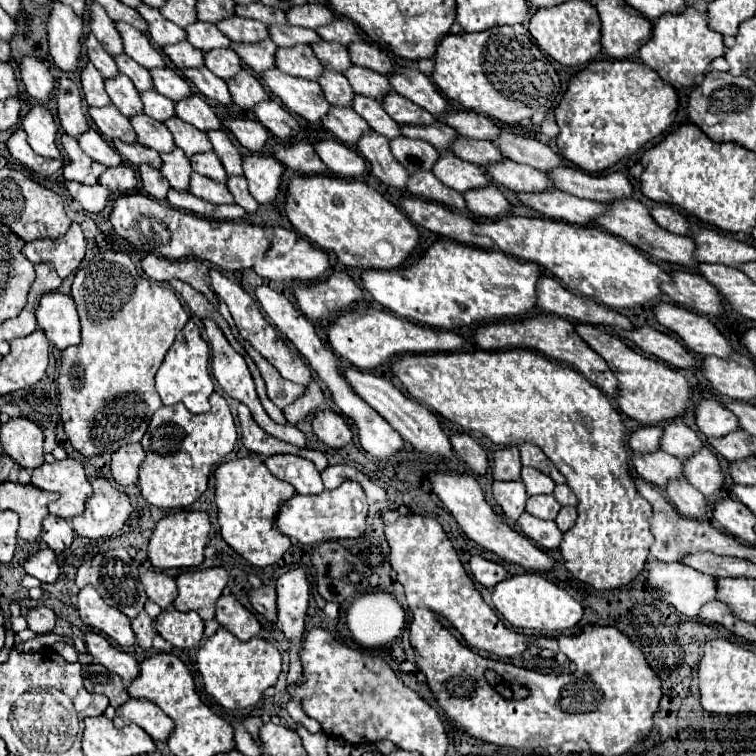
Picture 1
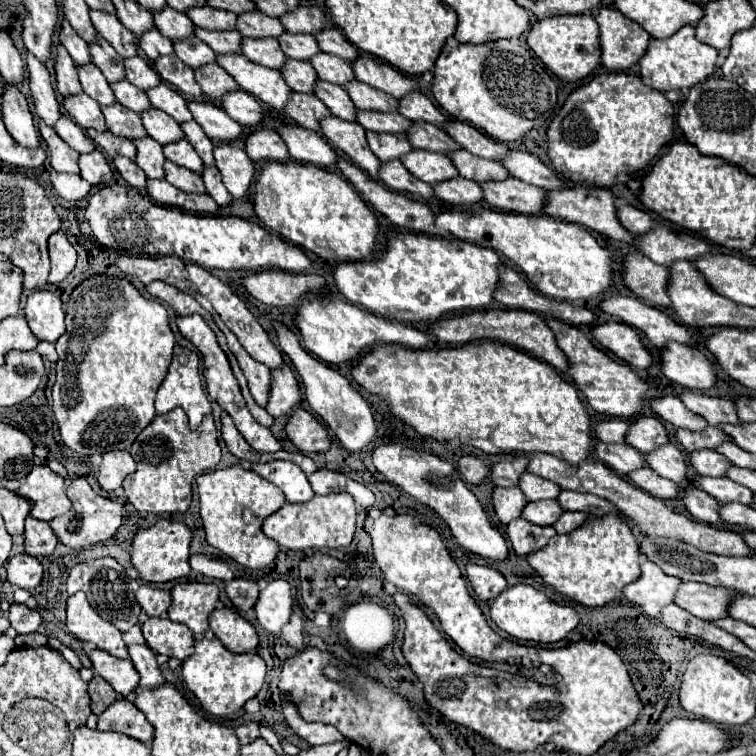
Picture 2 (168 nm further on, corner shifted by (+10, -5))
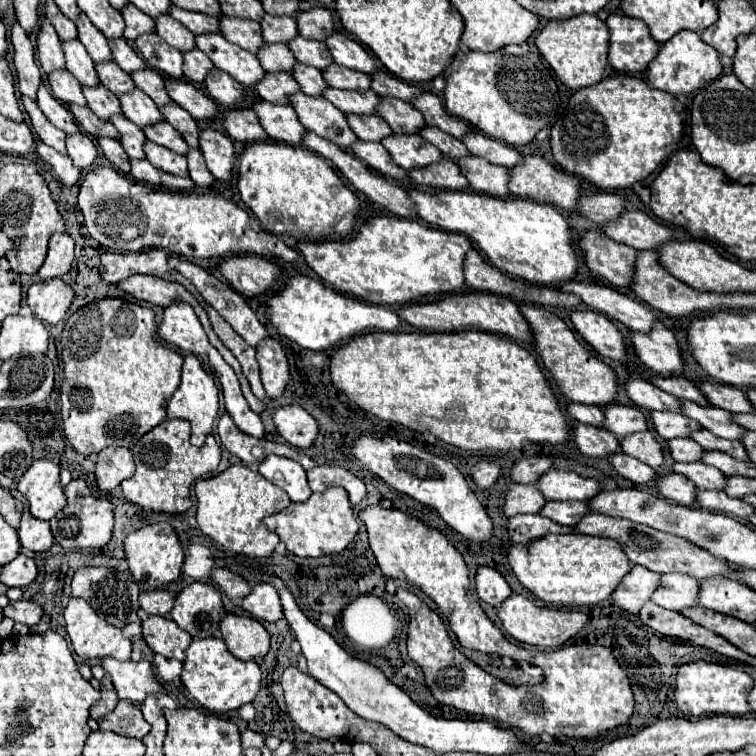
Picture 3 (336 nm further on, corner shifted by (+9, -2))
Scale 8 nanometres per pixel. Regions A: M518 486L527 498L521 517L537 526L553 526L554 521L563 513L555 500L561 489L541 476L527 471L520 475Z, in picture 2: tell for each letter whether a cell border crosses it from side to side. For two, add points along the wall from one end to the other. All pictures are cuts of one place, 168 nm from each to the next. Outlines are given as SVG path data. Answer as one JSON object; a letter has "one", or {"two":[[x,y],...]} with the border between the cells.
{"A":{"two":[[554,499],[546,498],[527,501]]}}

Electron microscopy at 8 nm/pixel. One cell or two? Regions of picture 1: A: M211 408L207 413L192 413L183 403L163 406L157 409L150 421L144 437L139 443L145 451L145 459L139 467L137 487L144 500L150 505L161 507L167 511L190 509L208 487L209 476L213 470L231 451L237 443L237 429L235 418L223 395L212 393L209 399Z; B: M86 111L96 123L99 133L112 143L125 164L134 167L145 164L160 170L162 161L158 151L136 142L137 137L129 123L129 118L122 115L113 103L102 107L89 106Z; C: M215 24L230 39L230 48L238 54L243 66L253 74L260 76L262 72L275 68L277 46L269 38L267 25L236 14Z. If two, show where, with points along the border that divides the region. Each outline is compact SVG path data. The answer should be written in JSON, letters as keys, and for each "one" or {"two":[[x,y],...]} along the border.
{"A":"one","B":{"two":[[110,141],[114,138],[119,138],[124,142],[135,142]]},"C":{"two":[[269,38],[248,43],[230,41]]}}

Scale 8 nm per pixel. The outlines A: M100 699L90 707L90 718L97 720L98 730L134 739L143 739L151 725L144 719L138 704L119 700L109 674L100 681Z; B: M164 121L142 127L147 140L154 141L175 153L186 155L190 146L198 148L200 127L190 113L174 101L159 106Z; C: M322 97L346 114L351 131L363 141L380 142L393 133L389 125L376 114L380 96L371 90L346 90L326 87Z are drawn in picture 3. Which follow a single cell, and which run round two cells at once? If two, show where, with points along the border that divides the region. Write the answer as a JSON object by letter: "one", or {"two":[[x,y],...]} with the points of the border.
{"A":{"two":[[119,700],[110,711],[97,720]]},"B":{"two":[[164,121],[166,120],[184,141],[190,145]]},"C":{"two":[[346,114],[348,112],[375,114]]}}

